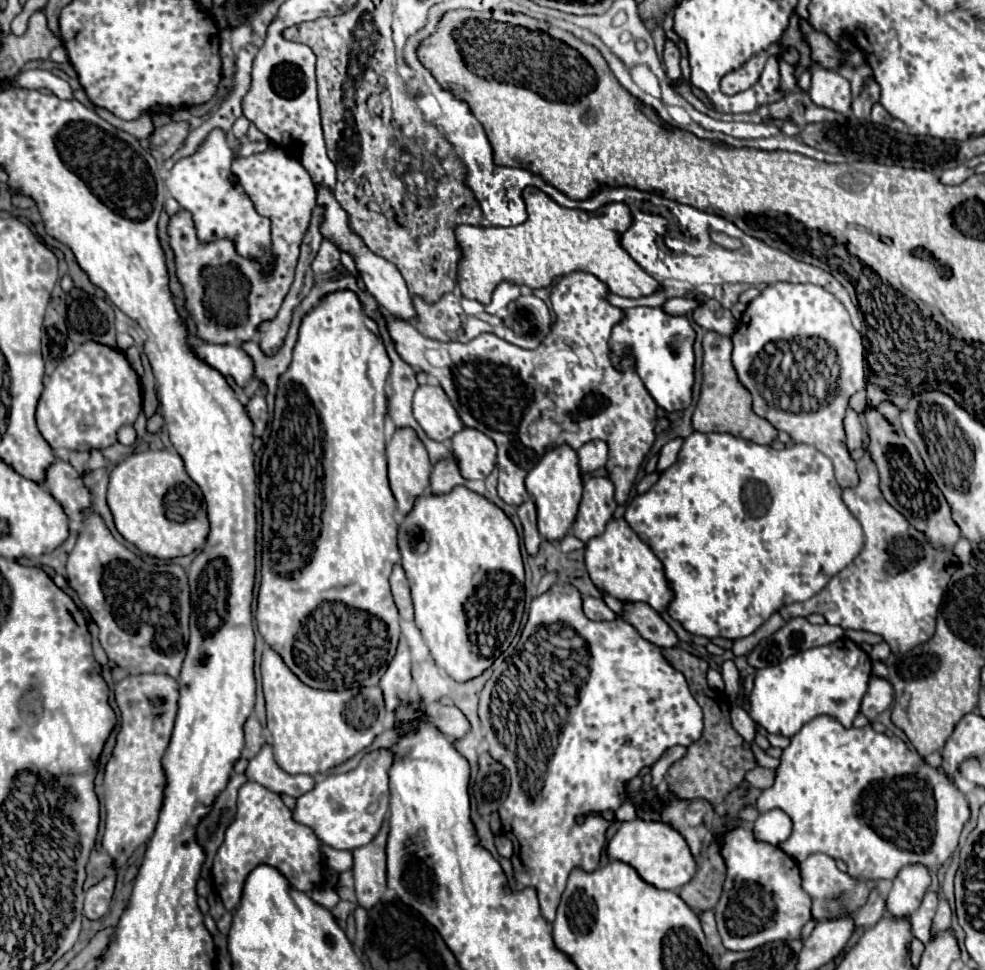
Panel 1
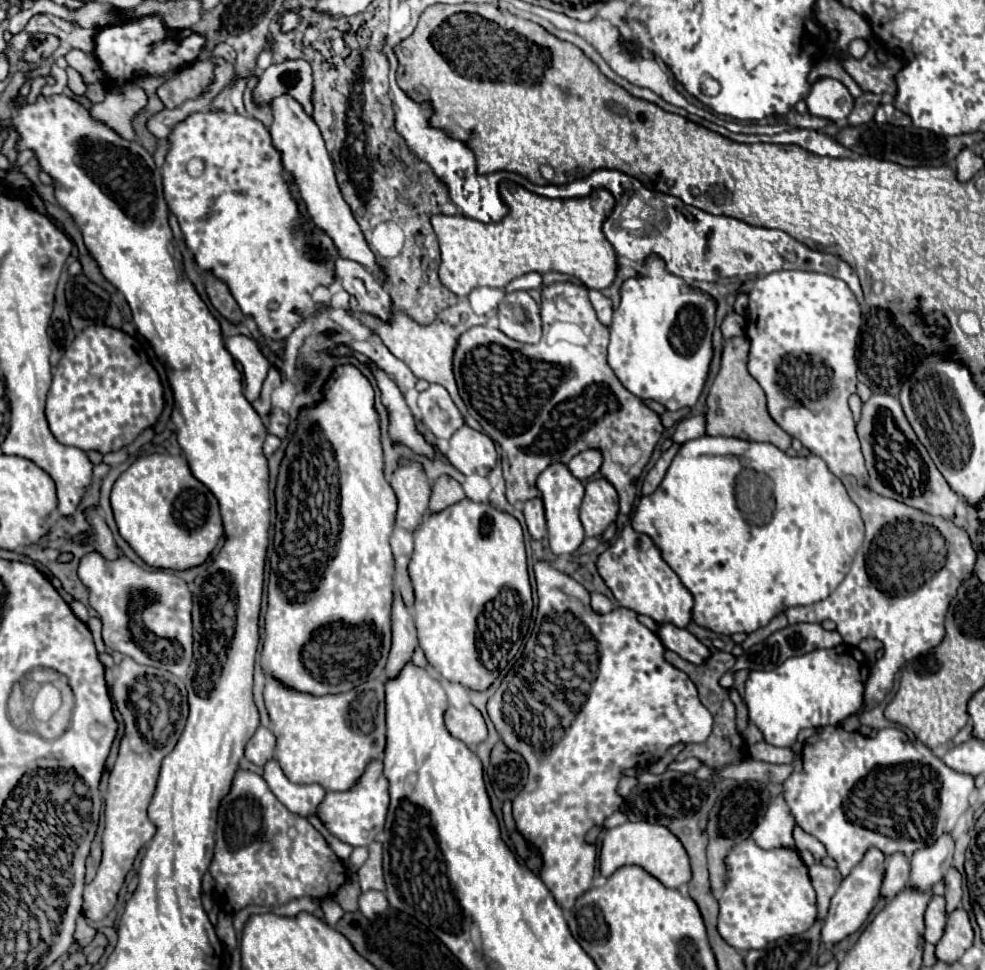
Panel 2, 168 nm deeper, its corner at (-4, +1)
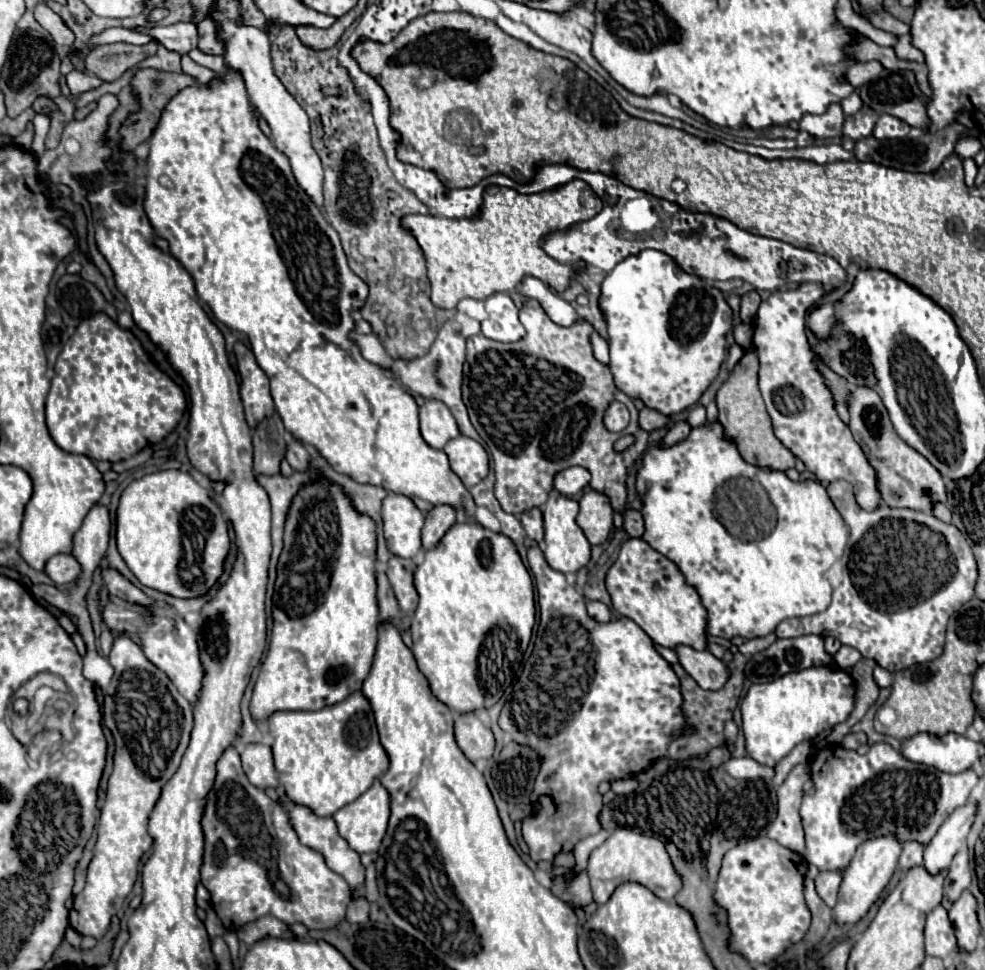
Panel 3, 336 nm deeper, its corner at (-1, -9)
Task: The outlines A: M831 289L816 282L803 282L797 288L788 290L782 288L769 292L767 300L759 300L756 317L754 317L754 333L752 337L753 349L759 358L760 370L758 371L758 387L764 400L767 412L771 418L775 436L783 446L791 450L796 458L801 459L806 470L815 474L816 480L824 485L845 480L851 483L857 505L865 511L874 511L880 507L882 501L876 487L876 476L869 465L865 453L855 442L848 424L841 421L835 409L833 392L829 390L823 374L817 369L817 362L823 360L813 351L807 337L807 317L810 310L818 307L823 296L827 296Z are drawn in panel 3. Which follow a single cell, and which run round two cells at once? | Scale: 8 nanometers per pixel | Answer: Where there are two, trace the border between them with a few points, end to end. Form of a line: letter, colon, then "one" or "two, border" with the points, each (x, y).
A: one

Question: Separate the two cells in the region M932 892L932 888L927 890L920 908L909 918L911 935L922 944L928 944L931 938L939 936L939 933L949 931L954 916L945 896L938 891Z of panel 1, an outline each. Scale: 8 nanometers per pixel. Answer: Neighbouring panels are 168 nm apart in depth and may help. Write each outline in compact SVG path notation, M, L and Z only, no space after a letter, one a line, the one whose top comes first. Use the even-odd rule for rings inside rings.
M933 889L927 890L921 901L920 908L912 913L909 918L911 935L918 939L922 944L928 944L931 941L931 928L934 920L937 906L939 905L939 893L932 893Z
M940 892L939 905L937 906L937 911L931 928L931 938L939 936L939 933L943 933L944 931L949 931L953 916L954 911L951 910L947 899L945 899L945 896Z

